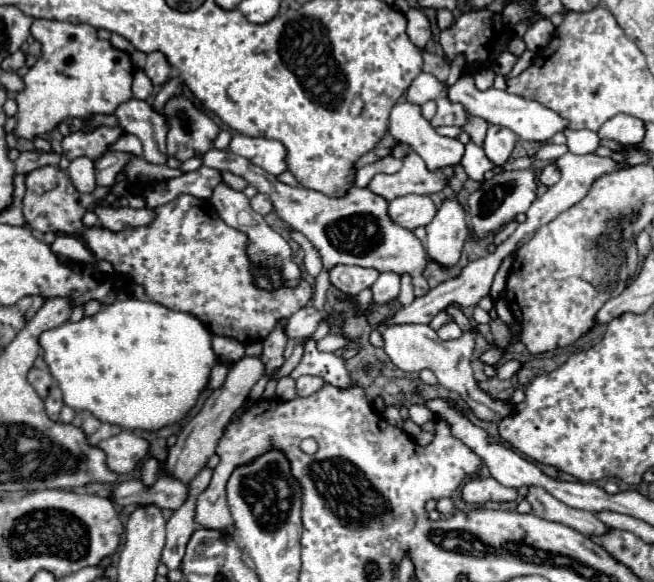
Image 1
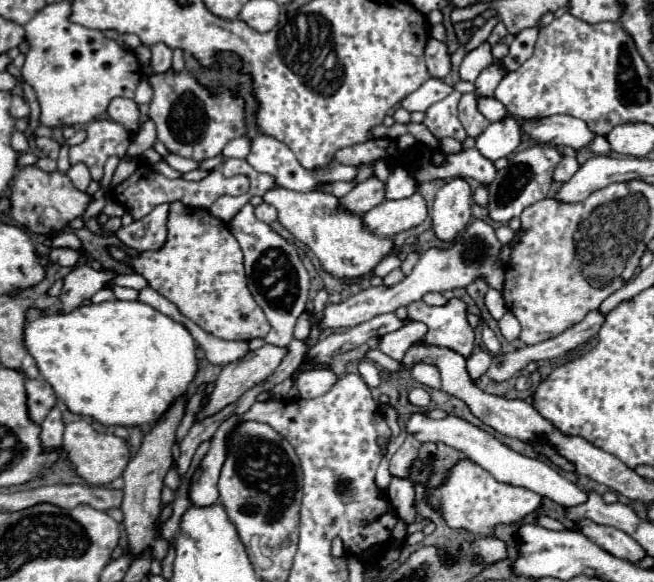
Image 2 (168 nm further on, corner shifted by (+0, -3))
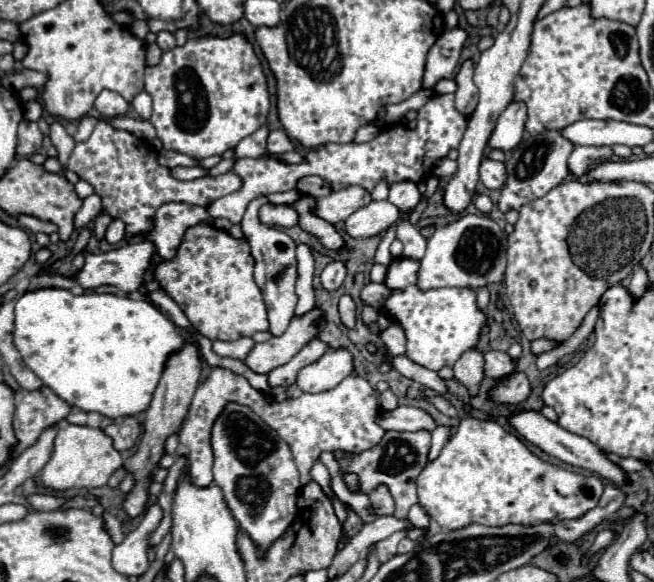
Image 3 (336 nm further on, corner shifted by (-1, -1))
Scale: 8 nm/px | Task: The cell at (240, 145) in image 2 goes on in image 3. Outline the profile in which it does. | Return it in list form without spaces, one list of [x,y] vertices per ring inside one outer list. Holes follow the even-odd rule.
[[[260,127],[234,147],[234,157],[264,157],[266,155],[266,127]]]

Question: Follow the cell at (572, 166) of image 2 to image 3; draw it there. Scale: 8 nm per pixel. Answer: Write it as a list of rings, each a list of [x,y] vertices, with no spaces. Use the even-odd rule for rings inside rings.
[[[574,147],[572,155],[568,157],[568,169],[574,177],[580,177],[598,161],[606,161],[610,157],[612,157],[610,147]]]

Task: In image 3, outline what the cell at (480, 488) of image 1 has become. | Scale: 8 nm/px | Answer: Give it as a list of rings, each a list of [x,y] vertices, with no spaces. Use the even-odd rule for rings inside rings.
[[[464,417],[450,437],[450,441],[444,445],[440,457],[432,463],[428,463],[422,473],[418,475],[418,503],[420,507],[430,513],[430,517],[448,531],[468,527],[472,523],[488,525],[488,527],[504,527],[508,523],[512,525],[536,525],[546,521],[562,521],[562,519],[578,519],[586,511],[592,511],[600,495],[604,491],[604,485],[600,477],[596,475],[580,475],[574,471],[566,471],[562,467],[550,465],[542,459],[538,459],[534,453],[526,449],[526,445],[512,433],[504,431],[494,421],[480,421],[472,417]]]

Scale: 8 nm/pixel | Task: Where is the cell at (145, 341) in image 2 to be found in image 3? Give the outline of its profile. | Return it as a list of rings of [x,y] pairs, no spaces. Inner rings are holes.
[[[38,289],[18,297],[14,313],[14,345],[18,347],[24,363],[42,379],[42,383],[70,407],[88,413],[94,411],[110,419],[146,411],[168,357],[184,347],[184,339],[178,335],[176,325],[146,299],[134,301],[108,293],[72,295],[64,289]]]

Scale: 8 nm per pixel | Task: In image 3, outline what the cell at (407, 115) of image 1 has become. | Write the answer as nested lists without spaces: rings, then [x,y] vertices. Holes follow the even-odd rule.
[[[484,157],[480,163],[480,181],[488,189],[500,189],[504,185],[504,163]]]

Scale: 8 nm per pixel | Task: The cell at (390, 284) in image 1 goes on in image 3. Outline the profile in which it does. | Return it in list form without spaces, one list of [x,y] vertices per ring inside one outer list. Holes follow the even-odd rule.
[[[396,257],[390,263],[384,283],[394,293],[384,309],[406,331],[406,357],[430,371],[440,371],[446,365],[454,365],[464,351],[478,345],[478,335],[486,323],[486,313],[476,307],[476,293],[472,289],[452,287],[420,291],[416,287],[416,273],[418,261]]]

